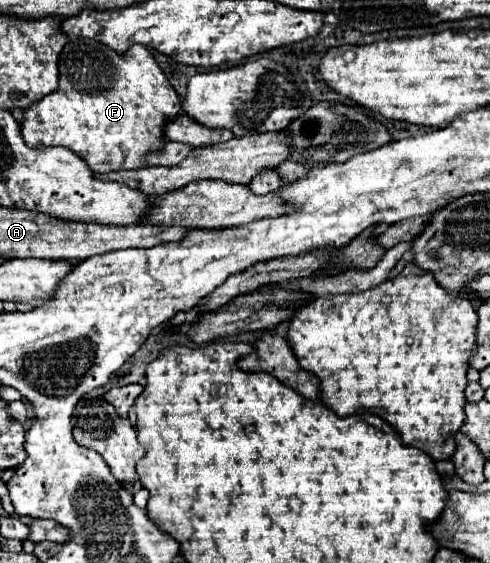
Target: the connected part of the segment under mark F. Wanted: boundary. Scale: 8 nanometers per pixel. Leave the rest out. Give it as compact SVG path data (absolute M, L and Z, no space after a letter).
M74 39L68 41L60 53L58 61L60 83L50 95L40 101L30 103L24 109L22 137L28 147L40 145L62 145L72 149L82 157L94 173L110 173L120 169L138 169L144 165L144 155L152 149L164 145L162 127L166 121L174 119L180 109L180 97L168 83L164 71L158 67L156 59L144 45L132 45L126 53L116 53L114 49L102 45L94 39Z

